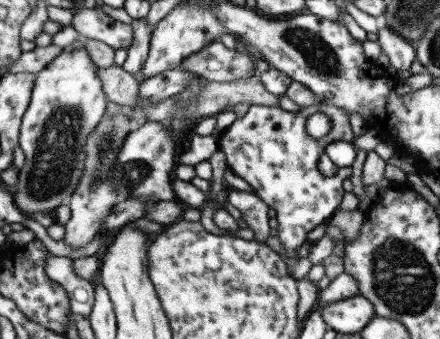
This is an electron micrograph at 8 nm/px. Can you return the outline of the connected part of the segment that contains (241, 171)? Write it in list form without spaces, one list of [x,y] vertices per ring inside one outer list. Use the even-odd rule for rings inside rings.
[[[317,100],[310,107],[300,107],[298,112],[286,111],[280,106],[268,107],[264,105],[252,105],[248,111],[240,118],[238,117],[228,128],[222,131],[217,137],[219,140],[219,149],[226,154],[227,167],[232,170],[238,177],[242,177],[246,183],[250,184],[254,189],[254,193],[268,205],[269,208],[276,211],[276,219],[278,219],[278,236],[276,239],[280,241],[282,251],[290,257],[290,259],[300,259],[298,249],[306,239],[308,233],[327,223],[336,209],[342,203],[344,197],[344,180],[350,179],[353,169],[338,168],[337,172],[328,177],[318,170],[318,159],[324,153],[325,147],[329,141],[352,142],[355,133],[349,122],[349,115],[346,115],[339,107],[332,103],[324,103],[323,100]],[[321,111],[329,115],[333,121],[332,132],[322,139],[313,138],[306,129],[307,119],[313,114]]]

